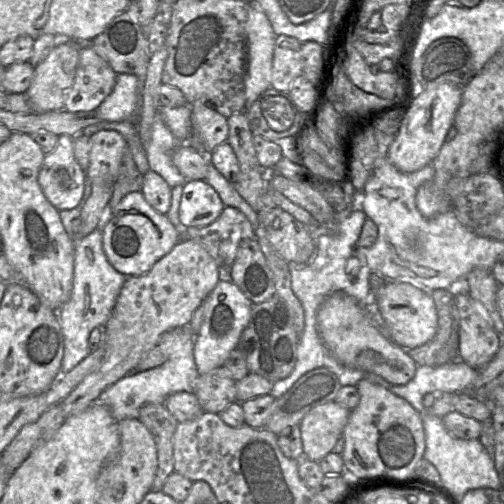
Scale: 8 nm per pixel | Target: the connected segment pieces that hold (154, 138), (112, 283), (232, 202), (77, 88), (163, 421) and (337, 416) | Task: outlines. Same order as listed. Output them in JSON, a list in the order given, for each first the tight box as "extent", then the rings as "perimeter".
[{"extent":[146,112,187,188],"perimeter":[[[159,112],[151,126],[151,138],[146,149],[149,170],[159,174],[171,188],[184,185],[187,179],[173,164],[172,156],[182,141],[175,137]]]},{"extent":[58,177,127,375],"perimeter":[[[86,177],[84,192],[79,205],[70,210],[60,210],[62,225],[74,245],[73,286],[69,300],[58,310],[58,319],[64,341],[64,354],[59,375],[66,375],[90,353],[88,339],[95,327],[104,327],[112,315],[116,299],[127,275],[118,272],[108,261],[103,247],[100,228],[89,235],[77,235],[72,231],[71,222],[80,218],[81,209],[92,192],[91,181]]]},{"extent":[204,161,259,229],"perimeter":[[[210,161],[204,180],[216,190],[225,207],[239,209],[256,229],[259,222],[257,211],[238,193],[234,183],[229,182]]]},{"extent":[64,44,117,111],"perimeter":[[[81,44],[74,83],[67,93],[64,109],[91,111],[104,101],[116,84],[117,73],[90,45]]]},{"extent":[139,403,179,491],"perimeter":[[[154,403],[140,408],[139,420],[152,434],[157,448],[157,471],[152,491],[162,491],[167,477],[174,472],[173,436],[179,422],[164,404]]]},{"extent":[301,401,350,461],"perimeter":[[[335,401],[312,408],[301,420],[303,455],[320,461],[332,452],[347,424],[350,410]]]}]

